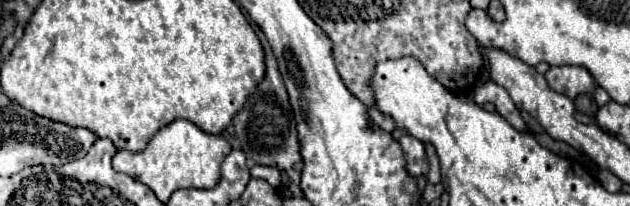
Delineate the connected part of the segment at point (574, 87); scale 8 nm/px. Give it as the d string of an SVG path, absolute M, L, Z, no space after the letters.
M577 65L551 67L545 73L545 79L553 91L567 95L571 99L575 99L579 93L595 91L595 87L597 87L593 75L591 75L591 87L589 87L589 71L585 67L577 67Z

